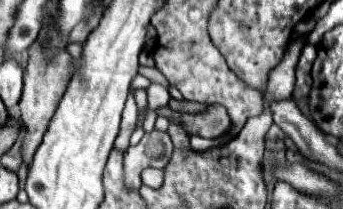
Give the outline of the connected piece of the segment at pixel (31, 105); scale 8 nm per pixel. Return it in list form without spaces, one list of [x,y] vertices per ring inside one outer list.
[[[34,41],[34,45],[28,49],[30,61],[28,67],[24,71],[24,91],[22,91],[22,99],[20,99],[20,111],[22,111],[22,121],[26,125],[26,137],[24,137],[24,145],[22,145],[22,155],[24,155],[24,163],[32,161],[34,151],[38,149],[42,135],[46,133],[48,121],[52,119],[58,101],[64,95],[66,89],[66,81],[70,75],[70,55],[66,53],[66,57],[62,57],[62,61],[58,61],[58,65],[50,65],[50,69],[46,69],[46,65],[42,65],[42,53],[38,53],[38,43]]]

